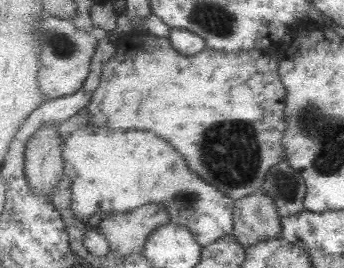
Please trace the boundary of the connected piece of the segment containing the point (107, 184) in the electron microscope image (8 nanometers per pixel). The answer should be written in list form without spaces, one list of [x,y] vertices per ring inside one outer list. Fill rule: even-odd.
[[[110,128],[78,130],[63,144],[65,174],[71,179],[70,209],[77,219],[87,222],[96,213],[115,211],[125,213],[152,204],[162,203],[169,210],[172,223],[186,226],[203,247],[213,245],[220,238],[233,235],[235,230],[235,202],[225,191],[188,168],[182,154],[170,142],[154,136],[152,132],[124,132]]]

